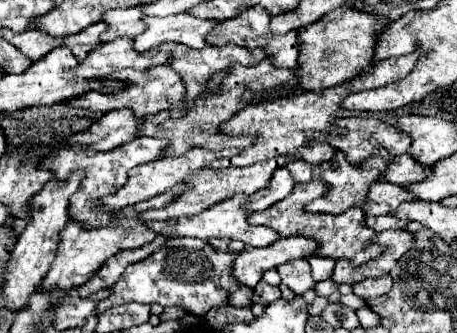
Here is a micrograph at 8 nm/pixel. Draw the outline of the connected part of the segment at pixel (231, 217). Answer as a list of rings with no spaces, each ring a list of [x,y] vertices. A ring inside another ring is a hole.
[[[230,197],[206,211],[202,211],[200,215],[194,217],[178,217],[178,219],[166,219],[166,221],[148,221],[146,225],[156,231],[156,233],[164,233],[168,237],[198,237],[198,239],[210,239],[210,237],[226,237],[226,239],[238,239],[244,241],[250,247],[268,247],[274,241],[280,239],[280,235],[276,231],[272,231],[270,227],[254,227],[248,223],[248,215],[250,209],[246,209],[248,197]]]

